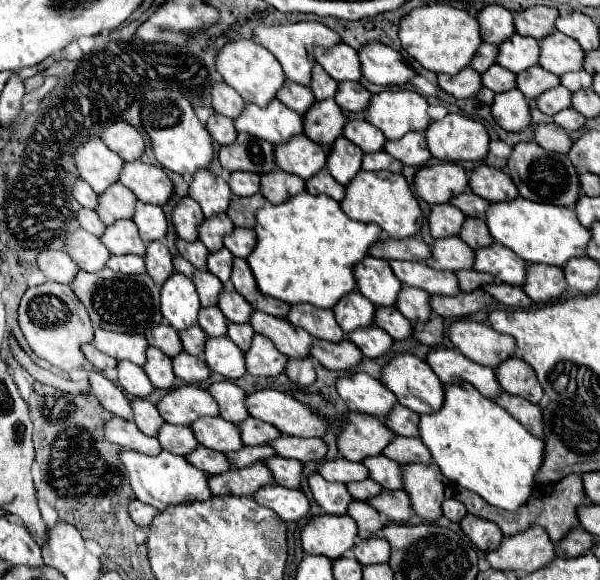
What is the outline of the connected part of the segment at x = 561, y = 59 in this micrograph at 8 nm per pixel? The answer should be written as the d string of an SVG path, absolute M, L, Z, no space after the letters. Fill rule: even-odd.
M554 32L540 40L542 54L540 54L540 66L556 76L562 76L566 72L578 72L584 64L584 50L574 38Z

